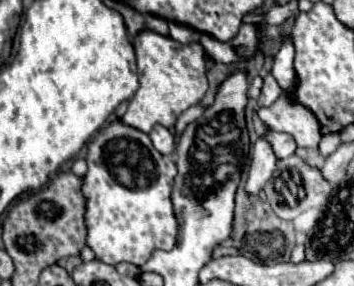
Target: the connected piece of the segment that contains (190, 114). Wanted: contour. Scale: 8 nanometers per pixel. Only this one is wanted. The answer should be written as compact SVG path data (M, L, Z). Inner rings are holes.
M194 104L194 106L190 106L190 108L178 118L178 122L176 122L176 126L174 126L174 128L176 128L176 136L180 136L180 134L184 132L184 128L186 128L192 120L200 118L200 116L204 114L204 110L206 110L206 108L204 108L202 104Z

